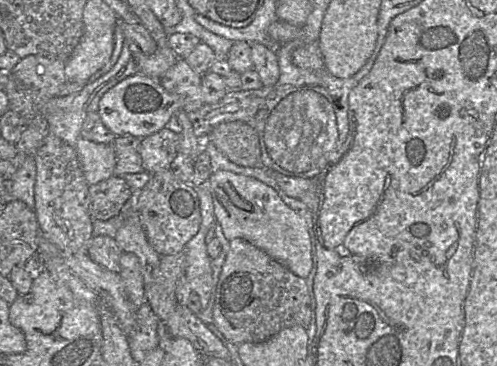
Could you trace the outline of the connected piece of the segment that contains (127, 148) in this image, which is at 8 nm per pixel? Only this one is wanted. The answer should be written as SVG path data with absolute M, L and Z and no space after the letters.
M132 135L116 136L111 144L116 156L114 174L121 176L144 171L140 155L140 138Z

